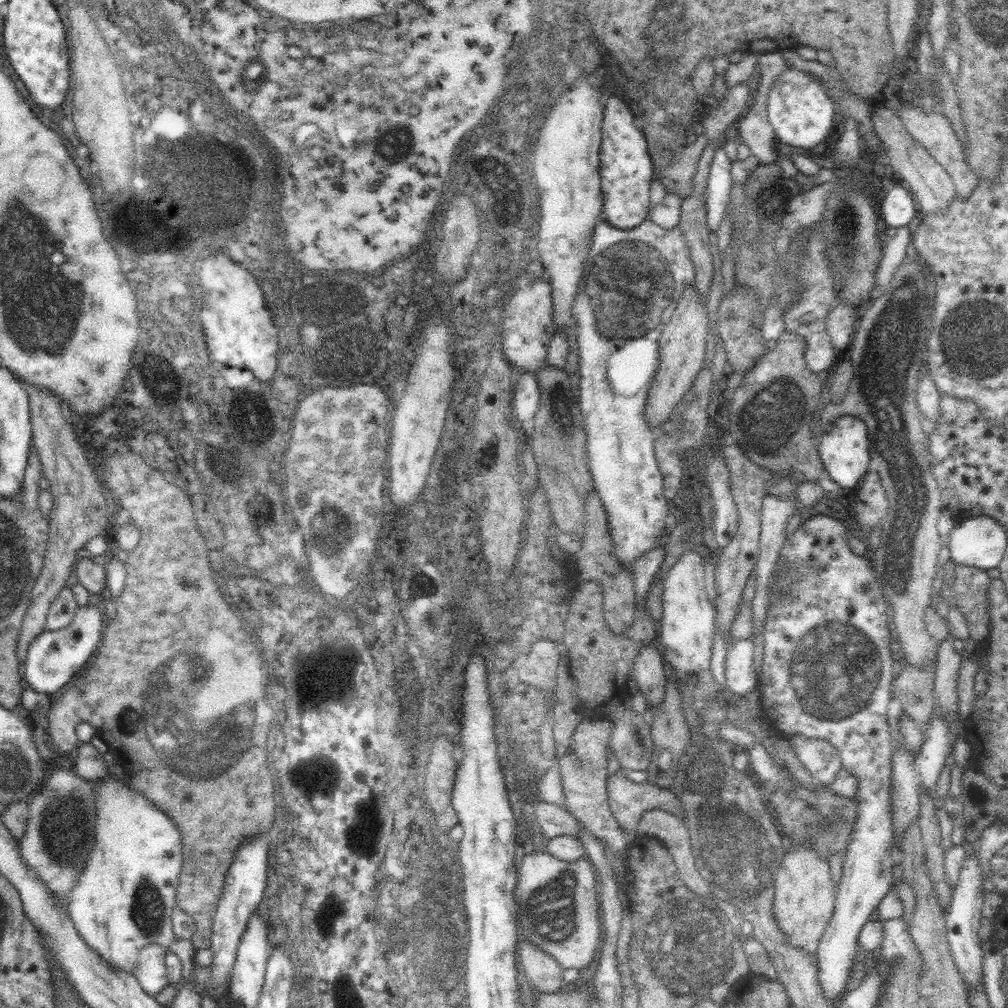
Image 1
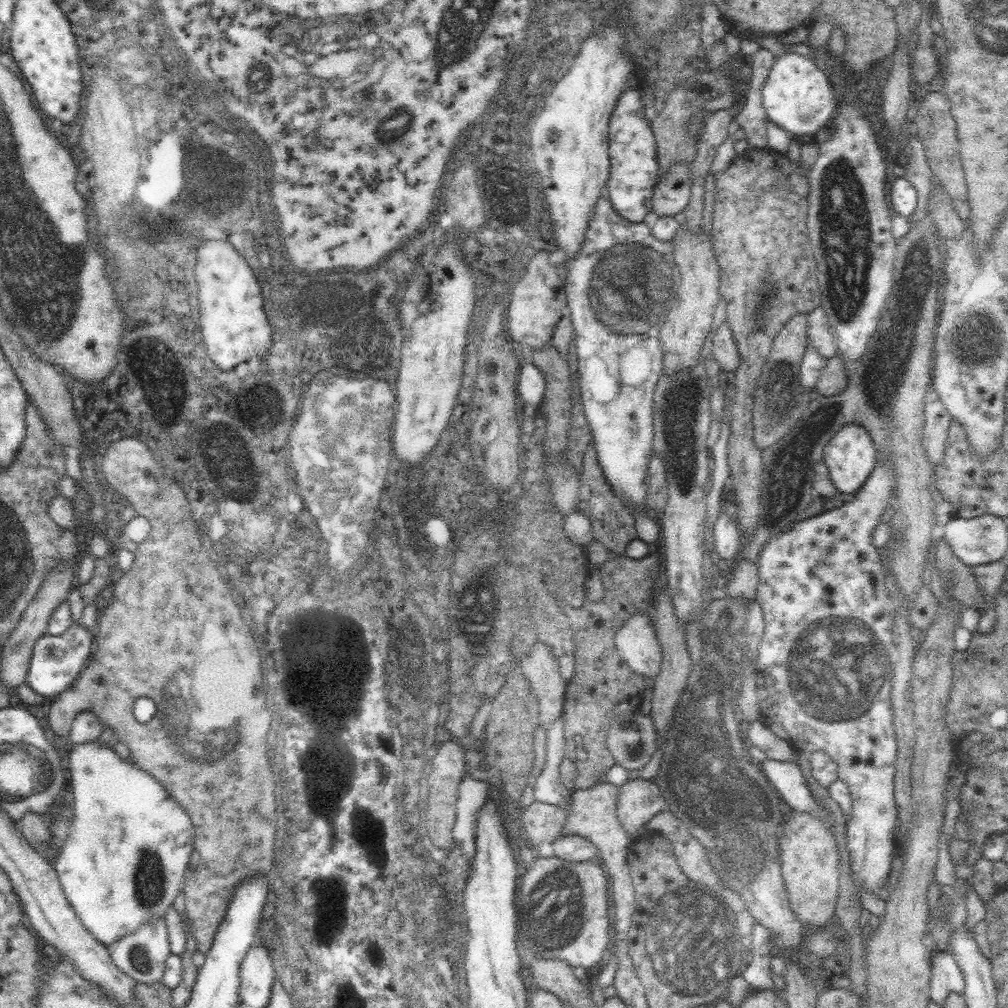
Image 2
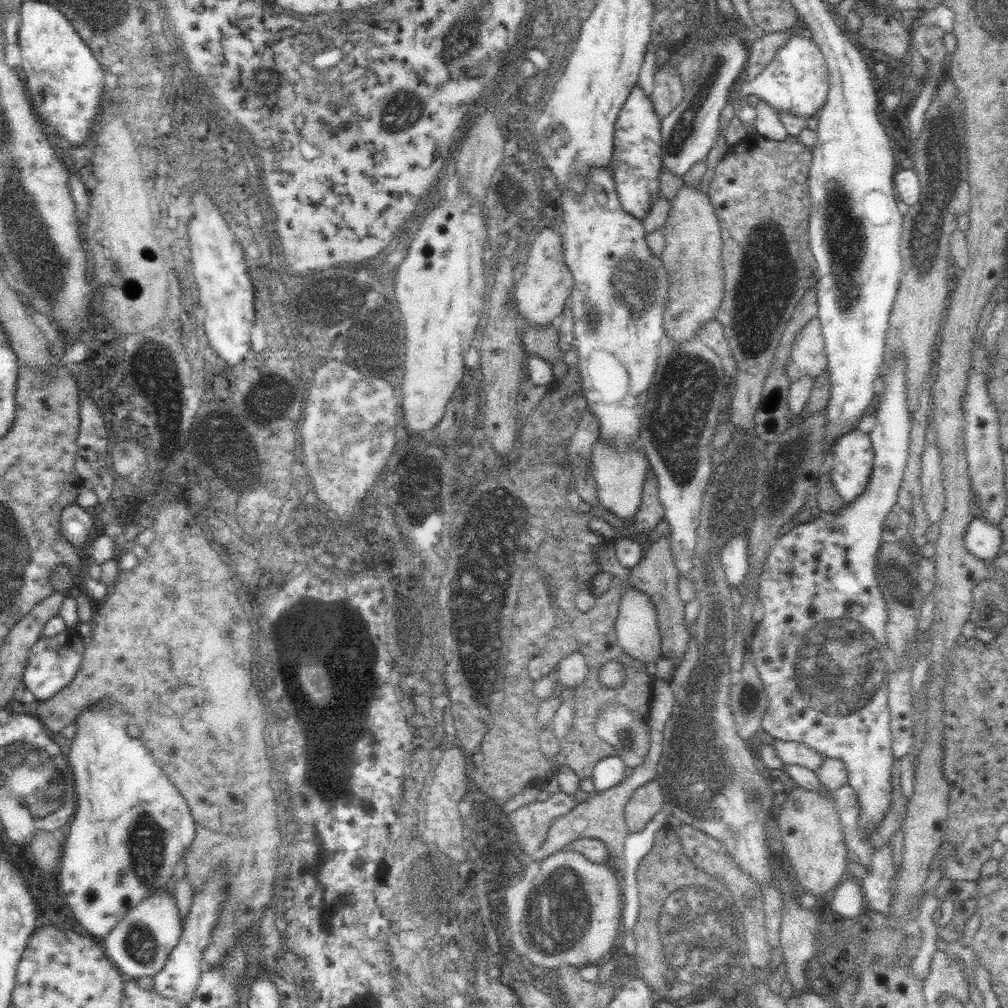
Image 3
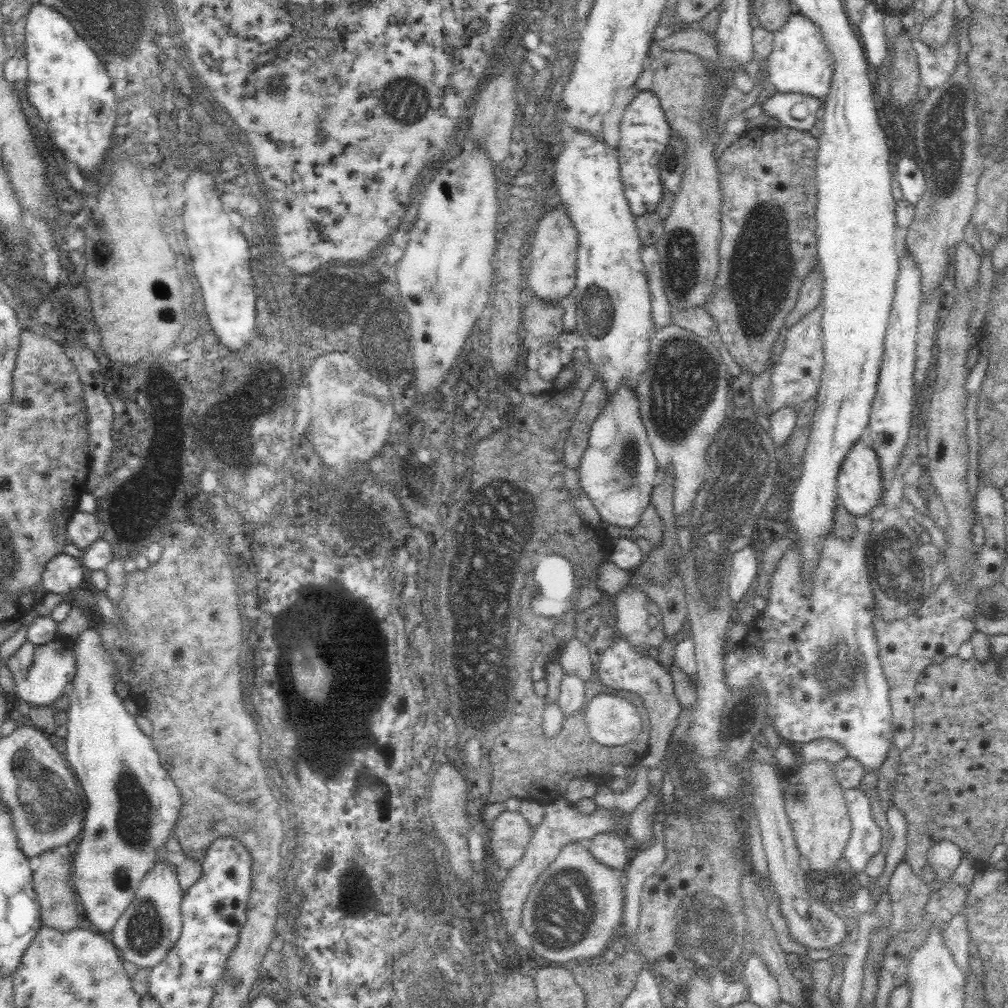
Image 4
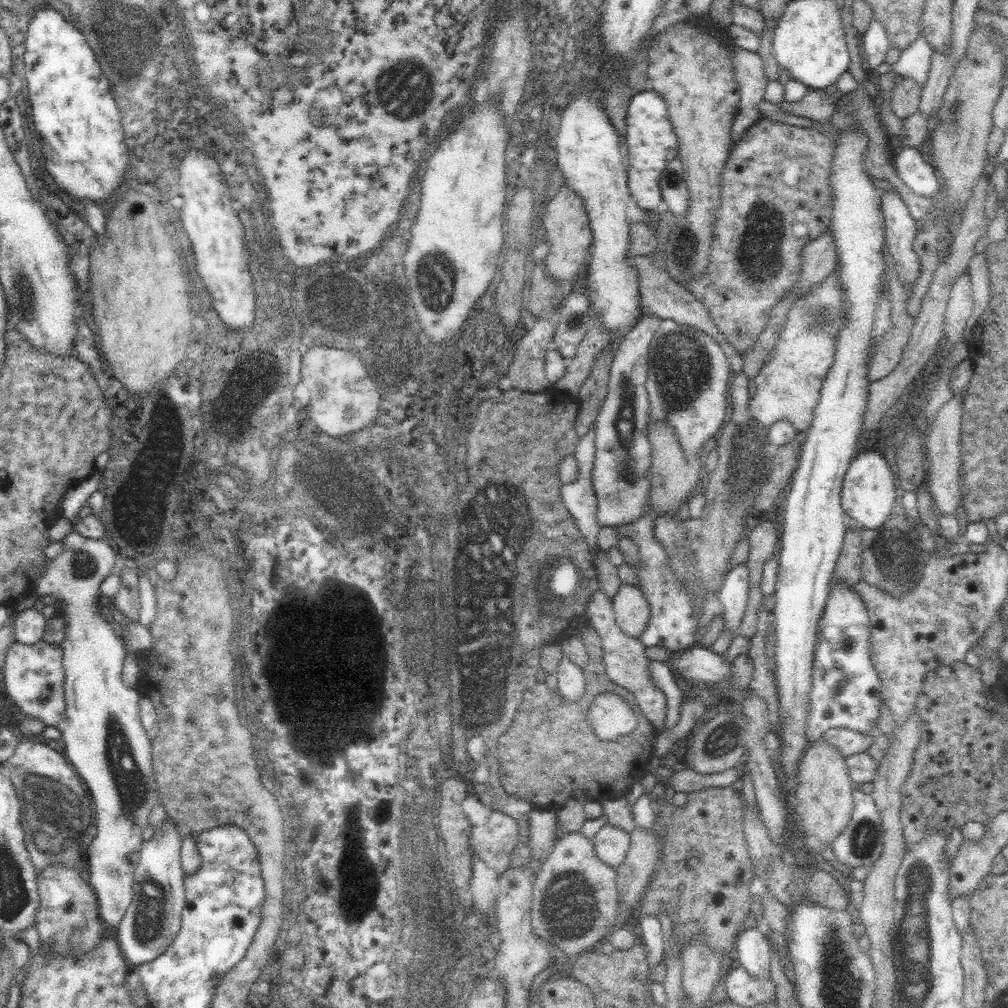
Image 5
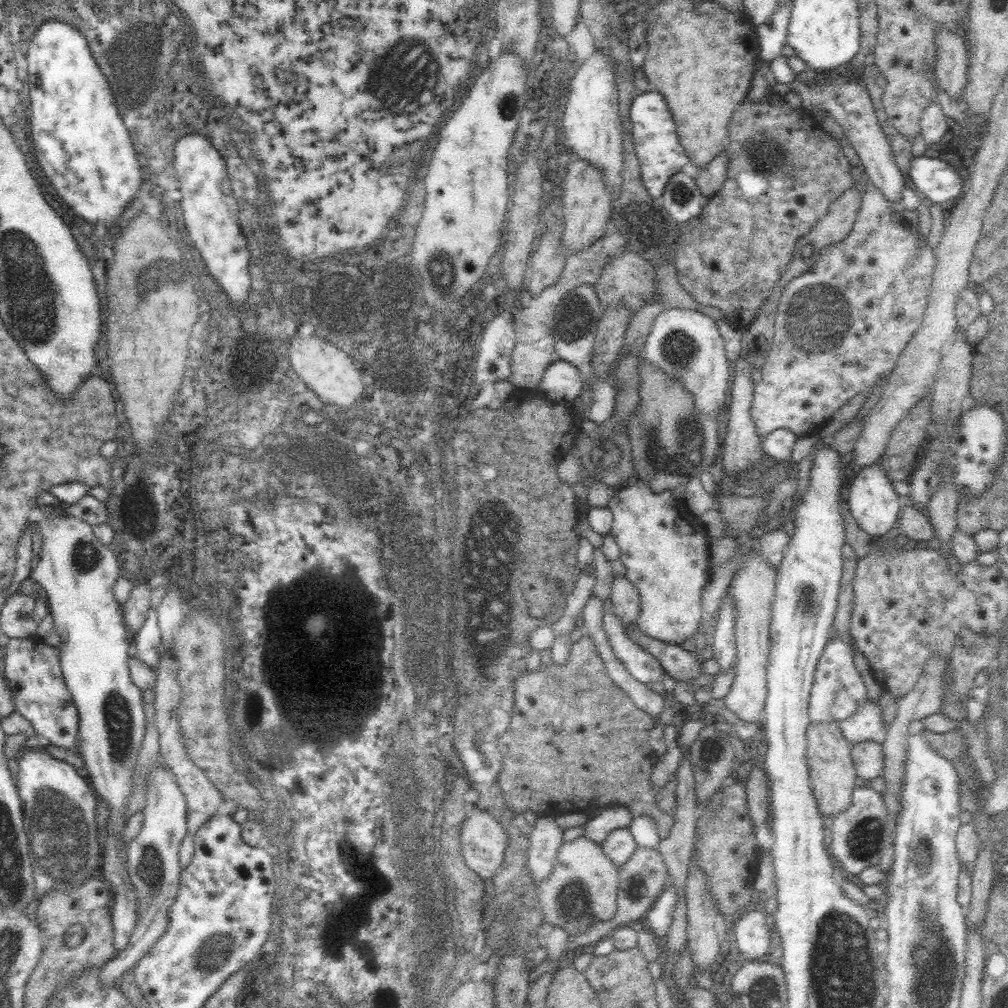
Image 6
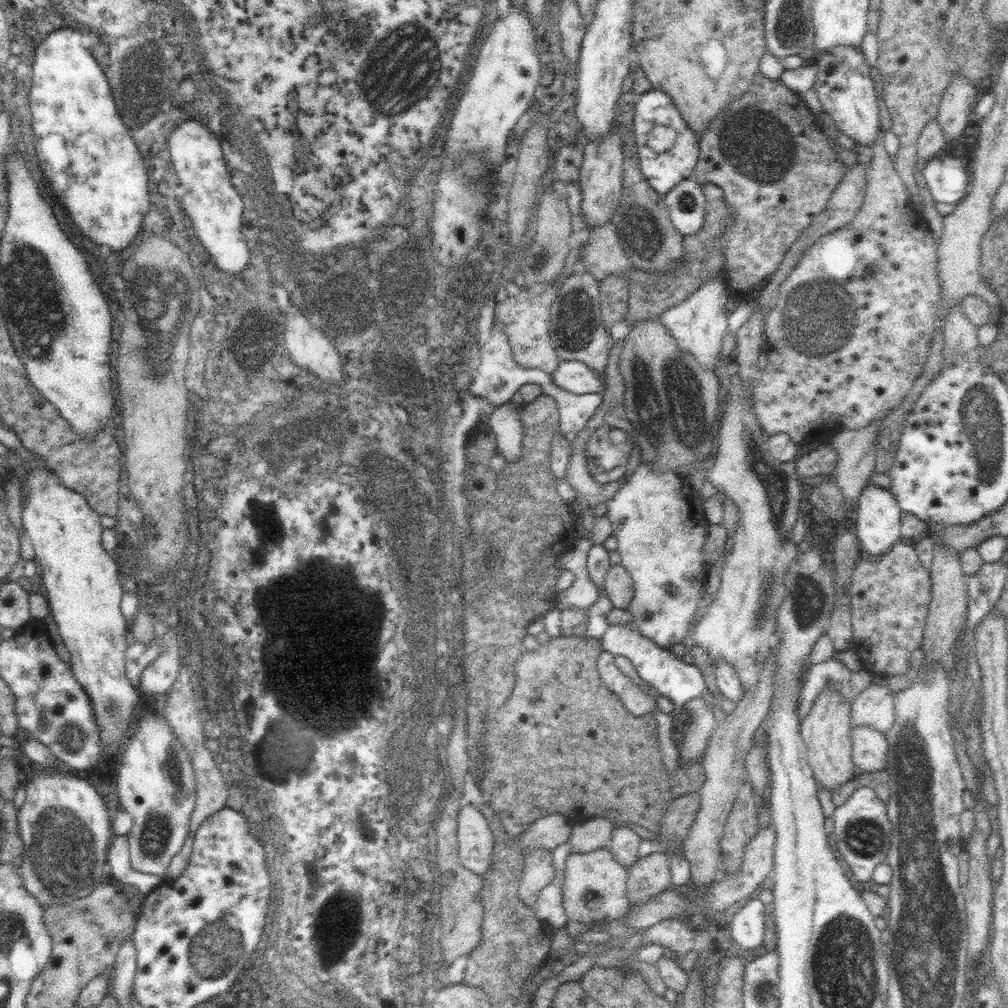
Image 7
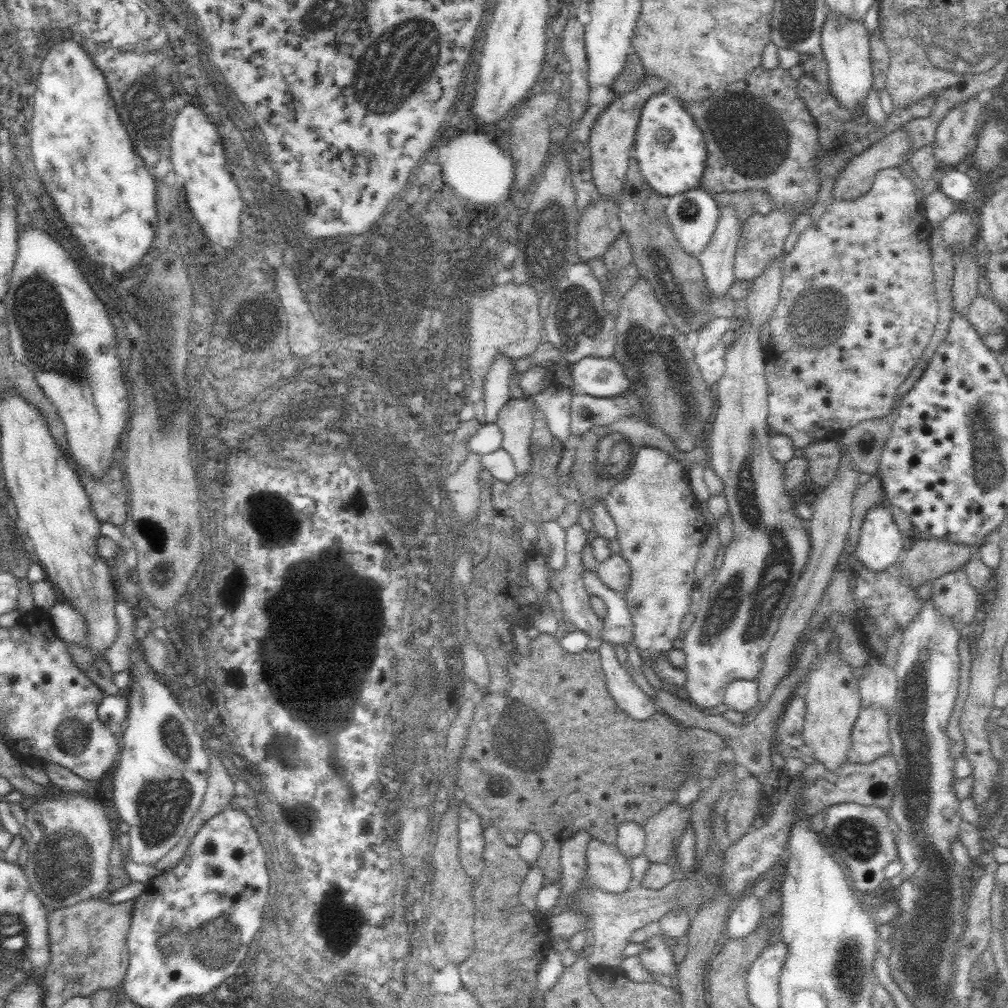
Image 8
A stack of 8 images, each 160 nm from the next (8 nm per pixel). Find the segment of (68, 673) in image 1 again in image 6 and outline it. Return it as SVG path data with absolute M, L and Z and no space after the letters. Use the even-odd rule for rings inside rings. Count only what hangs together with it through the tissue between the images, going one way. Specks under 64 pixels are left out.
M36 635L12 638L5 647L4 673L13 694L15 710L28 719L45 744L62 746L70 753L79 743L78 709L64 683L60 664L60 649L46 644Z

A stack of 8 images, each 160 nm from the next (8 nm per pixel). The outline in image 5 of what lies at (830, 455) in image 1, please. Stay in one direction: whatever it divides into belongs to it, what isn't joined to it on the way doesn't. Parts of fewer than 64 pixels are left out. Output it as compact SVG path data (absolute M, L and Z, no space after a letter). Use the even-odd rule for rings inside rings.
M874 450L856 454L843 478L841 505L845 516L860 528L872 529L882 526L896 510L896 487L888 456Z

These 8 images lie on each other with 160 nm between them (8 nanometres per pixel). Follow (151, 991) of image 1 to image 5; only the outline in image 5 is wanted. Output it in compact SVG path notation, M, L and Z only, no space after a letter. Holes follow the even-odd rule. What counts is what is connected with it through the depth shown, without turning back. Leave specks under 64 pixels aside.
M167 818L150 840L143 840L140 858L134 870L133 899L117 926L117 941L131 969L152 962L172 944L181 929L181 912L185 905L185 872L181 865L179 827Z

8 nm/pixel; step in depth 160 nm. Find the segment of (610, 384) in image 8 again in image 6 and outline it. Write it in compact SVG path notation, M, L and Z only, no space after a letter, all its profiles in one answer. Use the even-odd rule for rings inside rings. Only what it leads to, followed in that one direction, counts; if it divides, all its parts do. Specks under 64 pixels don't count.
M556 358L549 364L538 388L550 400L574 402L583 392L583 384L573 364Z

